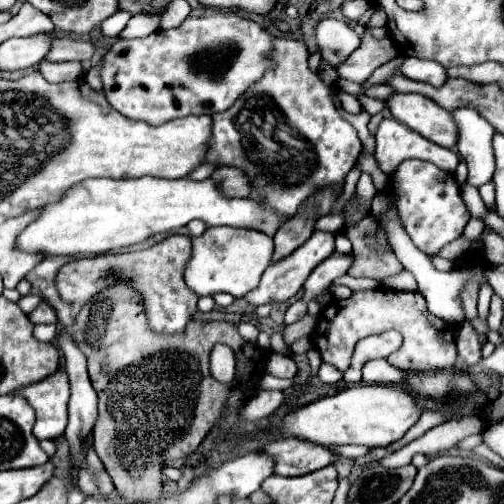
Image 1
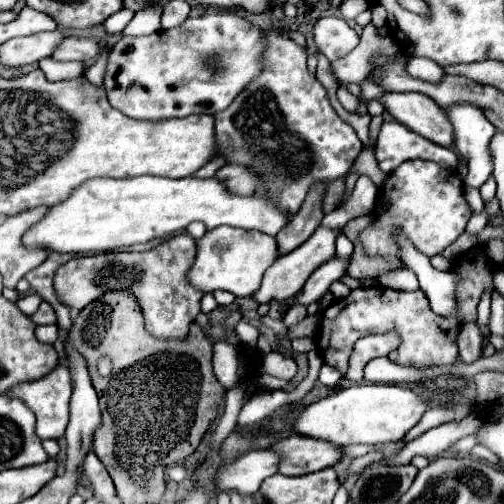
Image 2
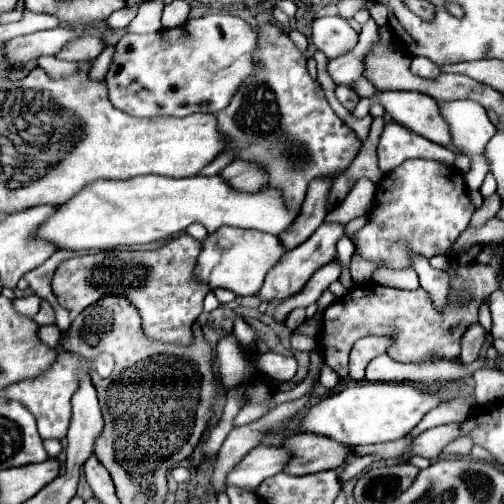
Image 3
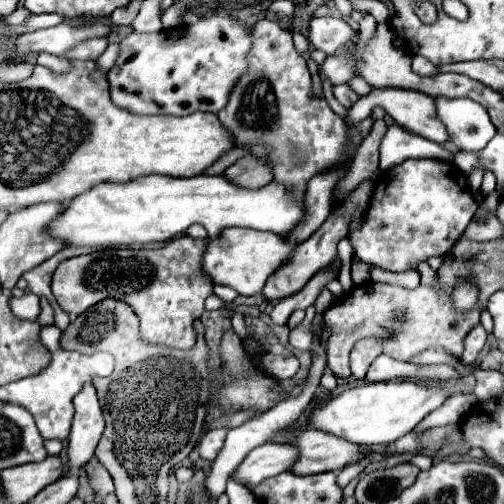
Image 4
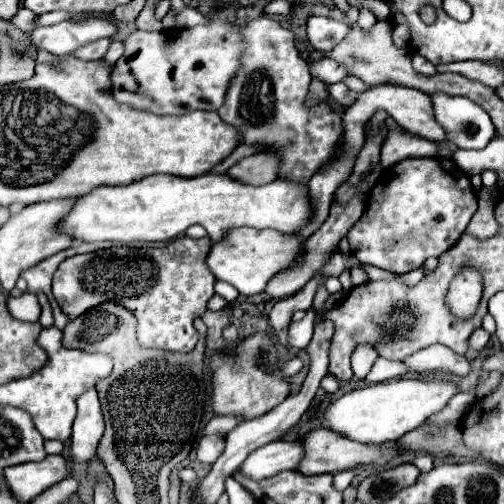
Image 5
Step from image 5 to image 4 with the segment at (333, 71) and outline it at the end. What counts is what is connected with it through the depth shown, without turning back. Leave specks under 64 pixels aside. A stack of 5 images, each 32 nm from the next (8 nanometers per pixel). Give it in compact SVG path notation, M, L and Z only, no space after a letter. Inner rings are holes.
M328 56L322 66L318 66L318 74L322 74L332 84L346 84L350 78L354 78L354 60L352 58L334 58Z

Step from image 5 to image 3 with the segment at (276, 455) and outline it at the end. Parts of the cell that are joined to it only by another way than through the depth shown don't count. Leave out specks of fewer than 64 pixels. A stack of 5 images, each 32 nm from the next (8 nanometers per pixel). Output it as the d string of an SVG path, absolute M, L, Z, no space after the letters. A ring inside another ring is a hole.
M256 446L250 450L240 464L232 468L226 484L236 484L244 490L254 492L262 480L276 476L290 462L290 452L284 446Z

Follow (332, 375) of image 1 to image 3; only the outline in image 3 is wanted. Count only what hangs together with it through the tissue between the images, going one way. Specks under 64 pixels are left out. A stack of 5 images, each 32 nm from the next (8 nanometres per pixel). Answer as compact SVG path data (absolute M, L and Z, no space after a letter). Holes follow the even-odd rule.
M324 366L322 368L322 372L320 372L320 380L318 380L322 386L326 386L328 390L332 390L336 384L338 384L338 374L332 370L332 368L328 368L328 366Z

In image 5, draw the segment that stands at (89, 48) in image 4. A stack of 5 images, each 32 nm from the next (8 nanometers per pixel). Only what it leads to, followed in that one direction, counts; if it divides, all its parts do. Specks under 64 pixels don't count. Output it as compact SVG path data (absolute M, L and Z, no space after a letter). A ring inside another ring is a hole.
M102 38L102 40L90 42L90 44L82 46L82 48L78 48L78 50L74 52L74 56L76 56L76 58L82 58L82 60L100 60L100 58L104 58L104 54L106 54L110 42L112 42L110 38Z

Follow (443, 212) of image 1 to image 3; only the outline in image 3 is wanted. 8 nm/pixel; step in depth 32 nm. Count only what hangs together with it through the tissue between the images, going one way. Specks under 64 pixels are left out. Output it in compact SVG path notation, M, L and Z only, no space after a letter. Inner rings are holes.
M406 160L384 174L380 186L376 186L368 224L354 234L352 242L364 260L378 262L390 270L404 270L410 268L412 254L424 258L446 254L466 230L474 210L464 174L456 166L434 160Z

